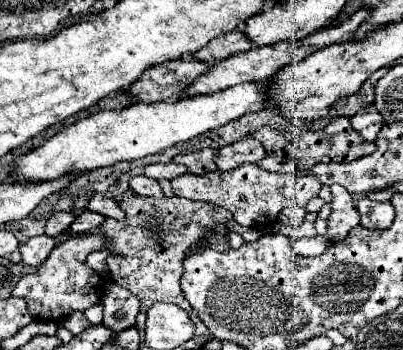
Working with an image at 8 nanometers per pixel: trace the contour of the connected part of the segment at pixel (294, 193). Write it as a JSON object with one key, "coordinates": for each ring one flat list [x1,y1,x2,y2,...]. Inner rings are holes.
{"coordinates":[[243,164,231,172,213,170,209,174,183,174,171,180,175,196,199,202,211,202,229,210,241,226,261,228,265,222,273,222,283,208,305,206,321,190,321,182,311,172,293,172,293,174,273,174,257,164]]}

